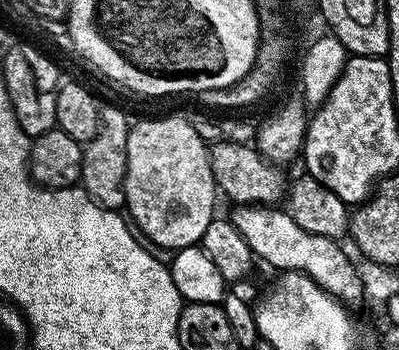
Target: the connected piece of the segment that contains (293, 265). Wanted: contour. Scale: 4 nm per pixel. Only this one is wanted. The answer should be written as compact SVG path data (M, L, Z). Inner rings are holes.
M237 204L231 210L233 212L230 214L230 221L237 228L238 234L246 240L257 261L265 260L270 267L280 268L276 270L284 272L303 272L319 288L326 290L345 305L352 306L355 300L365 299L356 264L346 258L337 241L302 230L302 226L294 222L287 210L250 204Z

